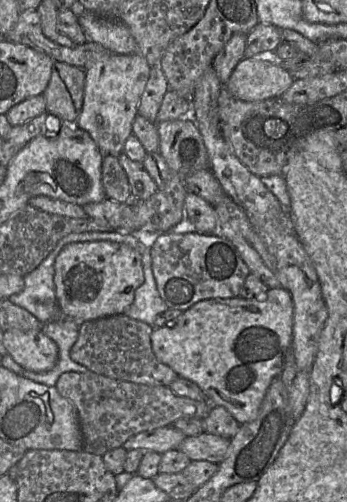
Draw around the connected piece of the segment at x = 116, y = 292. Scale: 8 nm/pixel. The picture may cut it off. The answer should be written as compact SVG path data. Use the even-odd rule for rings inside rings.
M111 241L71 243L54 262L55 297L63 318L81 324L85 321L123 314L132 304L136 289L144 282L141 255L131 246Z

